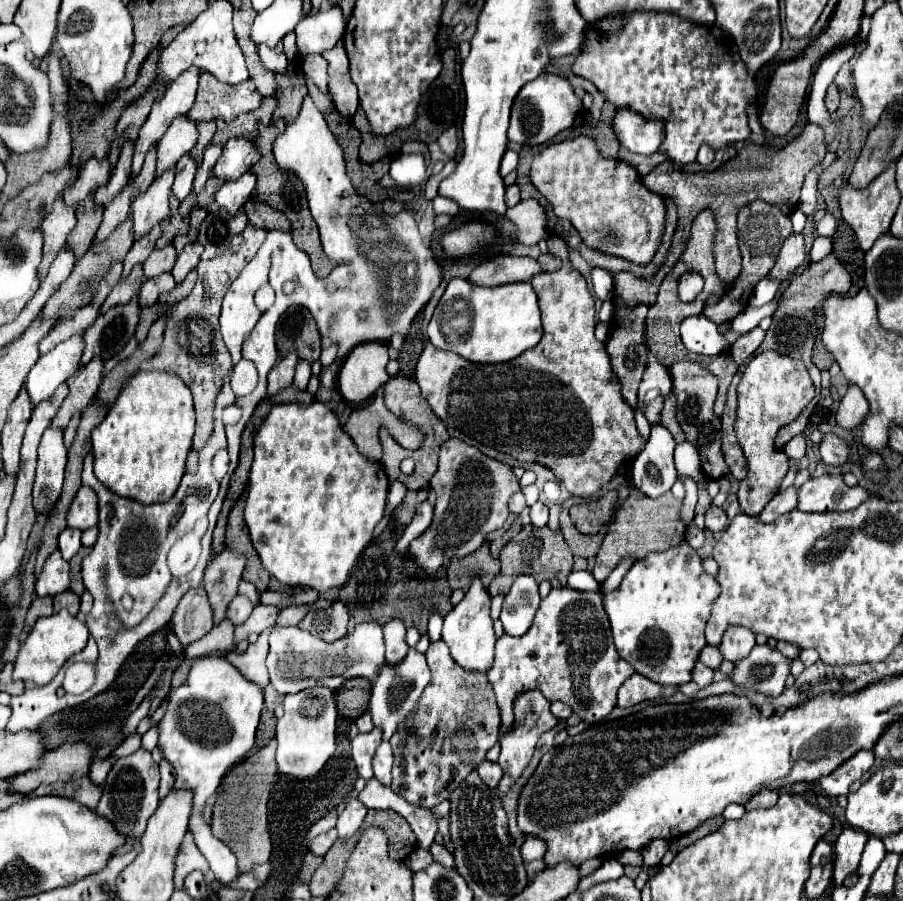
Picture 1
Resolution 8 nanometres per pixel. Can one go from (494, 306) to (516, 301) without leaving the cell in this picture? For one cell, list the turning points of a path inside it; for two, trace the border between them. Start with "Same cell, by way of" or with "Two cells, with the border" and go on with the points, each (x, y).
Same cell, by way of (505, 308)

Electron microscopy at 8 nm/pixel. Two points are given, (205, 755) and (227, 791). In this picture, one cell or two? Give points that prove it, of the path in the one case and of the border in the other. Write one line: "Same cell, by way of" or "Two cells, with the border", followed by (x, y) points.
Two cells, with the border (212, 799), (224, 776), (237, 763), (240, 763), (255, 750)

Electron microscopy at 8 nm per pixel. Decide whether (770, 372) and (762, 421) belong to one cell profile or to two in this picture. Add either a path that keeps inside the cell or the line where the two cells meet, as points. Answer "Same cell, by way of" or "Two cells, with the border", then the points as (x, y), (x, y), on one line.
Same cell, by way of (763, 421)

